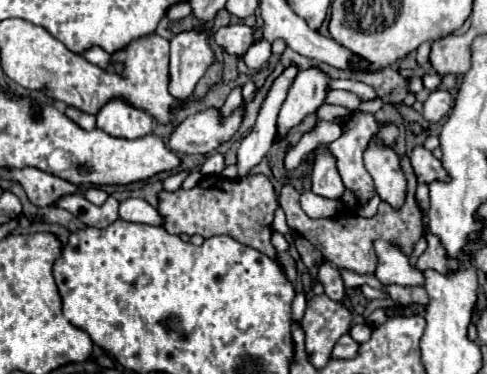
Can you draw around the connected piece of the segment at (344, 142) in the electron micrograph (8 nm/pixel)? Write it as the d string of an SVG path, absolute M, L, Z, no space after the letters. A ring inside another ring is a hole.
M356 111L356 113L352 113L342 123L342 135L336 141L332 141L332 143L326 145L330 149L330 153L334 155L334 159L336 159L338 173L342 177L344 187L348 187L356 195L356 199L358 199L360 205L366 205L374 197L374 183L372 183L372 177L366 171L364 161L362 161L362 155L366 151L366 145L370 145L372 139L382 141L386 147L394 147L394 143L398 139L398 127L394 123L380 123L380 121L376 121L376 117L372 113Z

